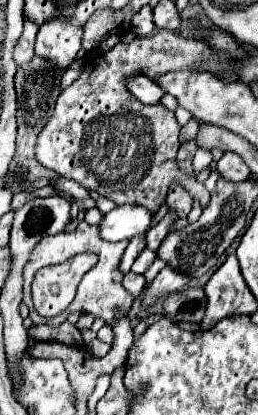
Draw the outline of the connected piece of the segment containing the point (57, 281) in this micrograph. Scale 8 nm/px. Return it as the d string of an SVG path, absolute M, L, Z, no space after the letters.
M77 254L63 264L47 266L35 274L33 306L41 316L57 316L75 298L81 276L97 264L95 254Z

